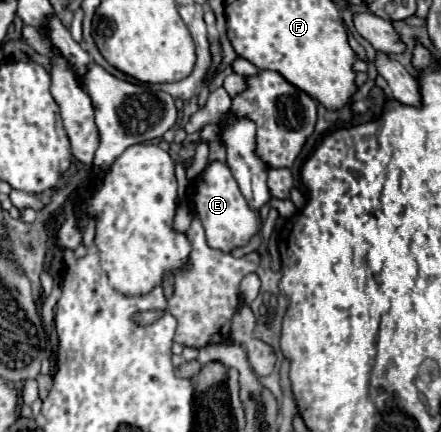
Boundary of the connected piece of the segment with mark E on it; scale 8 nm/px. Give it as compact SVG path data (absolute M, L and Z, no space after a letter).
M213 162L205 168L205 172L195 182L195 196L193 196L193 208L197 218L203 222L207 244L211 248L231 252L237 246L245 246L259 230L259 212L251 210L247 206L247 200L243 198L229 166L225 162Z

